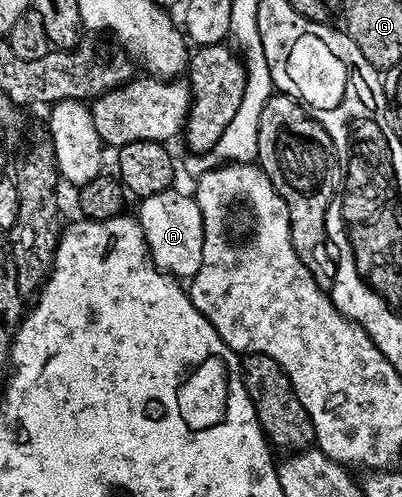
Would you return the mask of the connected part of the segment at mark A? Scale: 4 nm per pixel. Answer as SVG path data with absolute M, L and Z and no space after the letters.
M177 189L143 196L139 200L138 222L144 239L148 242L148 253L157 267L181 281L190 281L202 266L204 226L202 213L191 194L183 195Z

